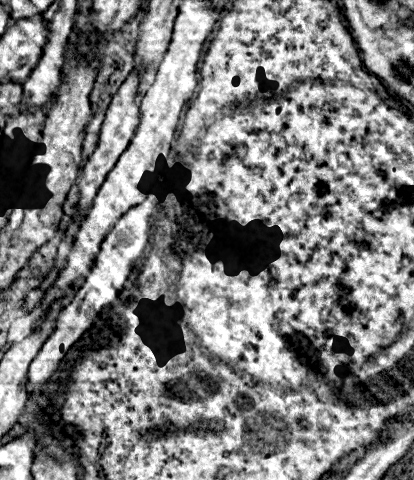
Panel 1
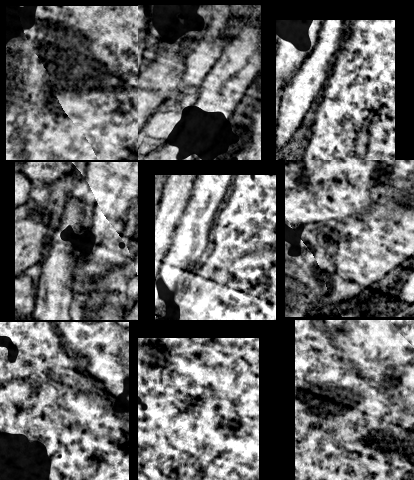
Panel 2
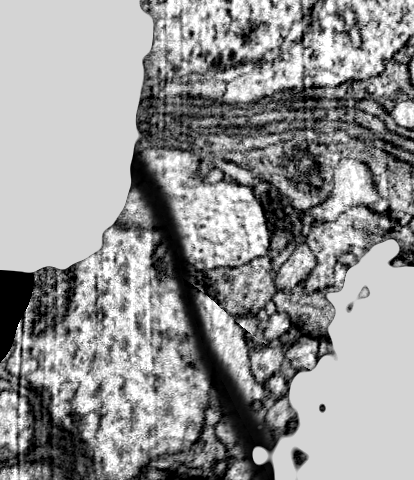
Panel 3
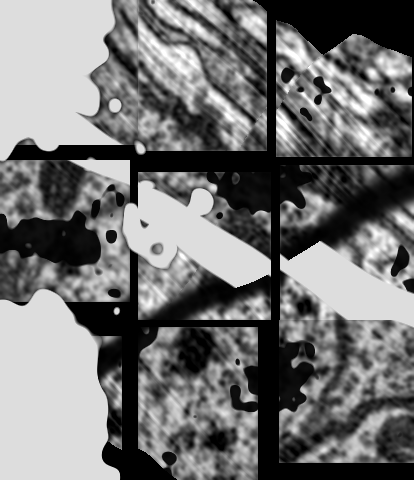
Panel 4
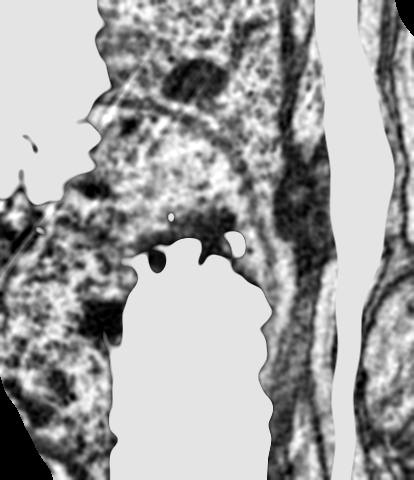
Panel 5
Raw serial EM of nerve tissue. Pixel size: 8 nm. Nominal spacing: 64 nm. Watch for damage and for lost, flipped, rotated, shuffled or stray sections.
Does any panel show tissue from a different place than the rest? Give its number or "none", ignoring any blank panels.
3

